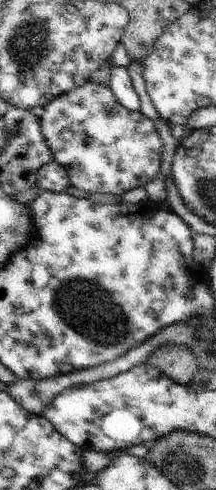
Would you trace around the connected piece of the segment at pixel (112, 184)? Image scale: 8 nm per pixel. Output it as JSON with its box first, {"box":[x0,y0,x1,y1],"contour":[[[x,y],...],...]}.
{"box":[39,79,164,197],"contour":[[[91,79],[88,80],[82,87],[78,89],[68,91],[68,93],[59,95],[56,99],[53,99],[50,103],[47,103],[44,107],[43,114],[39,116],[41,121],[41,128],[46,143],[52,151],[53,159],[56,160],[62,167],[69,173],[69,182],[78,189],[84,189],[87,193],[92,194],[114,194],[118,197],[124,195],[127,191],[134,188],[145,186],[149,181],[152,181],[156,176],[160,176],[159,169],[161,166],[161,152],[163,151],[164,142],[157,132],[153,121],[144,116],[142,112],[132,112],[128,108],[124,107],[114,95],[114,92],[110,89],[110,86],[105,86]]]}

